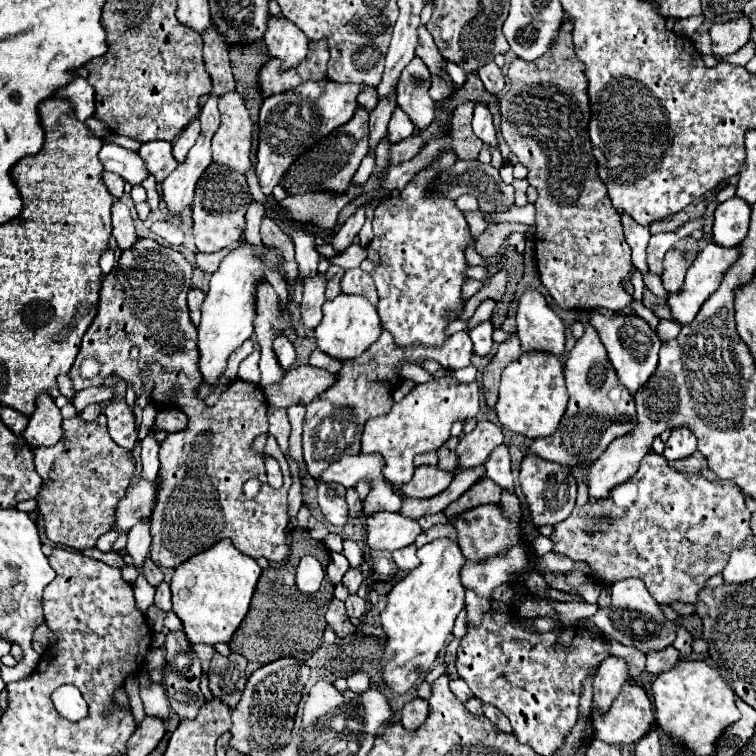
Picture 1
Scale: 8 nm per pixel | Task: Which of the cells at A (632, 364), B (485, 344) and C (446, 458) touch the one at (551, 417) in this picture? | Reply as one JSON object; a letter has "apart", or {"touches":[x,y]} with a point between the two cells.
{"A":"apart","B":"apart","C":"apart"}

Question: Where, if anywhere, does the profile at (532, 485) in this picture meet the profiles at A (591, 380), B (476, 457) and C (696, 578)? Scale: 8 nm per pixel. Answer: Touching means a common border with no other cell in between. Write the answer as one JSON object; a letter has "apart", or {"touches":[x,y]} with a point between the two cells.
{"A":{"touches":[549,460]},"B":"apart","C":{"touches":[566,518]}}

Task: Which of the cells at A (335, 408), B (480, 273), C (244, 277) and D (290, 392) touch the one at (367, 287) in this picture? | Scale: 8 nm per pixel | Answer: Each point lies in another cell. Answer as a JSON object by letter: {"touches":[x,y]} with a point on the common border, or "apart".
{"A":"apart","B":"apart","C":"apart","D":"apart"}

